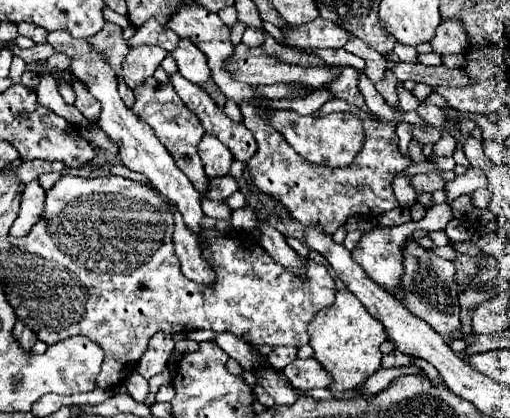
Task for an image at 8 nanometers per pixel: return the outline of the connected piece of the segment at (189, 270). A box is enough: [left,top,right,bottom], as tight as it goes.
[164,197,214,285]

